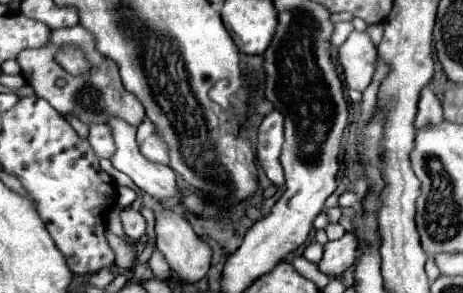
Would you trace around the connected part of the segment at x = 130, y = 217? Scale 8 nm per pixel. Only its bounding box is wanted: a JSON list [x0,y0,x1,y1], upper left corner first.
[121,209,147,241]

